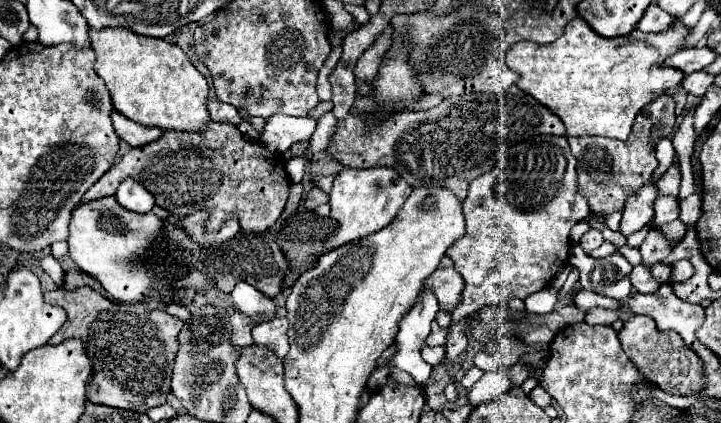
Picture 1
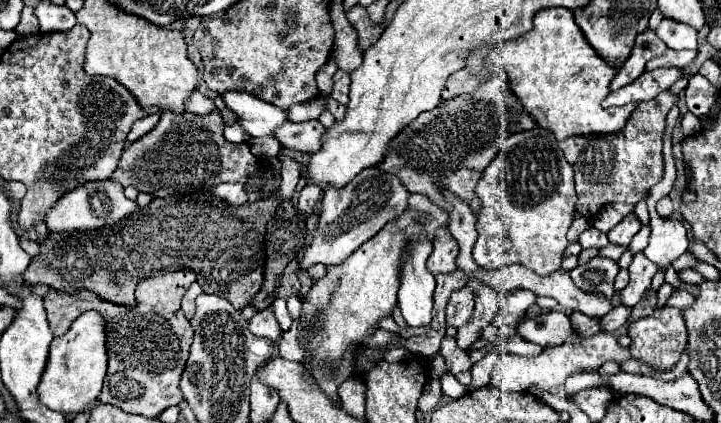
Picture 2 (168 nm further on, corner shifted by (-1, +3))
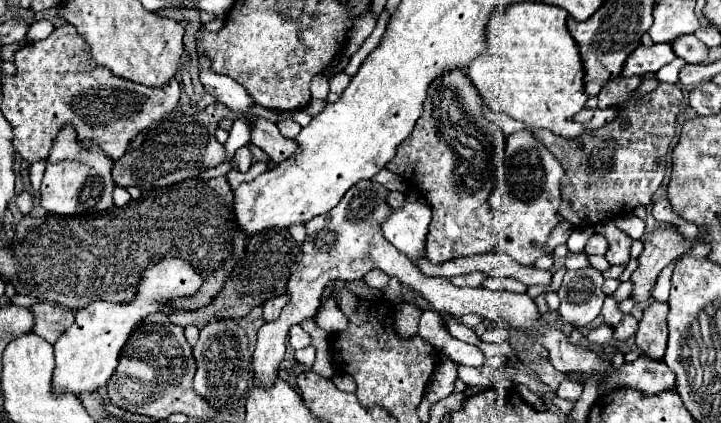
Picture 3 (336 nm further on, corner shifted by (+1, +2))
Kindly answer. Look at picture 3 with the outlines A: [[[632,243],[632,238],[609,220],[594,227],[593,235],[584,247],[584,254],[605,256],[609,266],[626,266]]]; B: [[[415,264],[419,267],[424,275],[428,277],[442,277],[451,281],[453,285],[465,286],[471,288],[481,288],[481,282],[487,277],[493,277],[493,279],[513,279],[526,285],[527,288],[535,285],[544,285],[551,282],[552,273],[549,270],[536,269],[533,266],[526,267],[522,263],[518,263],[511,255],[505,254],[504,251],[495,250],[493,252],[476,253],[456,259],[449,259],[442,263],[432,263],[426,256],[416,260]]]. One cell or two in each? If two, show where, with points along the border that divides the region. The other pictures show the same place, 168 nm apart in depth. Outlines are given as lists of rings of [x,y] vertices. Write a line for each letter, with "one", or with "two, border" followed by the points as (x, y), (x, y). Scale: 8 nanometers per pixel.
A: two, border (594, 232), (602, 234), (607, 240), (608, 248), (604, 255)
B: two, border (485, 278), (479, 270), (475, 270), (465, 274), (453, 275), (448, 280)

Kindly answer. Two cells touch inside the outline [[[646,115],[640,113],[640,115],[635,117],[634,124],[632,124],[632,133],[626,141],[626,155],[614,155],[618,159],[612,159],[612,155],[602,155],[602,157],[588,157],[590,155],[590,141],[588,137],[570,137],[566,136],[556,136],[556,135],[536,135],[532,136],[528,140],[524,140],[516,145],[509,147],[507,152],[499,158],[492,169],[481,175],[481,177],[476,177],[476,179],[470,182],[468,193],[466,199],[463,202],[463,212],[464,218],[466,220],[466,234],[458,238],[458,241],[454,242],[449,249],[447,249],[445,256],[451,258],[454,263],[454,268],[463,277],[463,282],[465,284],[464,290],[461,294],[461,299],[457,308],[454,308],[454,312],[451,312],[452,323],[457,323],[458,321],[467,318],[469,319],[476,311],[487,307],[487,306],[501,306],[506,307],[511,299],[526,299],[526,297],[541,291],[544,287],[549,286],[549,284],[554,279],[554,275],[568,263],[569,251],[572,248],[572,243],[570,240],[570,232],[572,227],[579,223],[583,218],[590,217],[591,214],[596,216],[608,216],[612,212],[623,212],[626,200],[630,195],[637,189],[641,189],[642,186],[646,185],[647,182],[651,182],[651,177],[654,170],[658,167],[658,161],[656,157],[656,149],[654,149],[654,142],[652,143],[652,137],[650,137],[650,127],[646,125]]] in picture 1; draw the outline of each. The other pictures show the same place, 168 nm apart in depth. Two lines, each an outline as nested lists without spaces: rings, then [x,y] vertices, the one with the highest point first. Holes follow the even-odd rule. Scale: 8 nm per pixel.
[[[640,113],[632,124],[632,133],[626,141],[626,155],[614,155],[618,159],[612,159],[612,155],[602,157],[588,157],[590,155],[590,141],[588,137],[567,138],[571,153],[577,162],[578,192],[586,198],[591,214],[596,216],[608,216],[612,212],[623,212],[626,200],[637,189],[641,189],[647,182],[651,182],[654,170],[658,167],[656,149],[650,137],[650,127],[646,125],[646,115]]]
[[[536,135],[532,136],[528,140],[524,140],[516,145],[509,147],[507,152],[499,158],[492,169],[481,175],[481,177],[476,177],[476,179],[470,182],[468,193],[466,199],[463,202],[463,212],[464,218],[466,220],[466,234],[458,238],[458,241],[454,242],[449,249],[447,249],[445,256],[451,258],[454,263],[454,268],[463,277],[463,282],[465,284],[464,290],[461,294],[461,299],[457,308],[454,308],[454,312],[451,312],[452,323],[457,323],[458,321],[467,318],[469,319],[476,311],[487,307],[487,306],[501,306],[506,307],[511,299],[526,299],[526,297],[541,291],[544,287],[549,286],[549,284],[554,279],[554,275],[568,263],[569,251],[572,248],[572,243],[570,240],[570,232],[572,227],[579,223],[583,218],[590,217],[591,211],[586,201],[585,197],[578,192],[578,182],[577,182],[577,162],[575,157],[571,153],[570,145],[568,144],[566,136],[556,136],[556,135]]]

